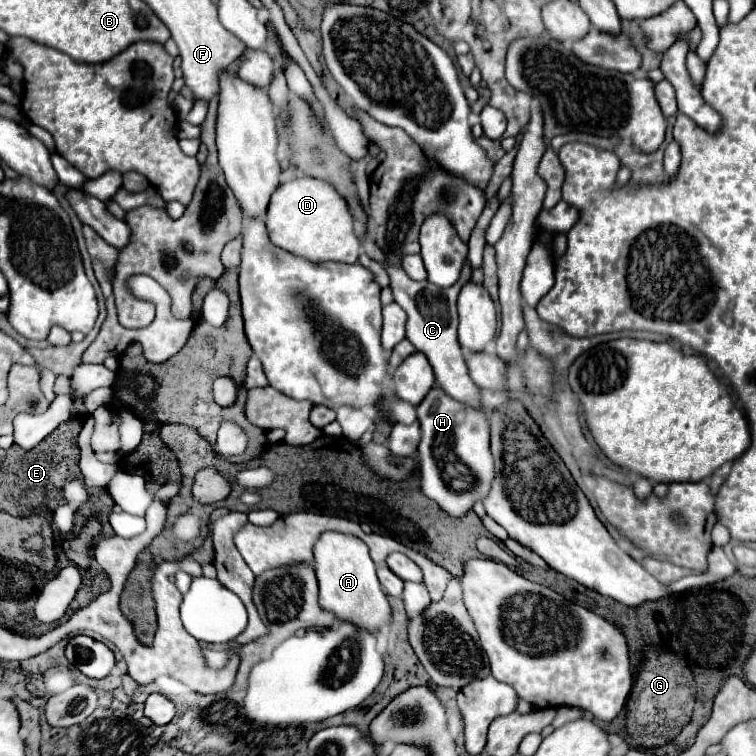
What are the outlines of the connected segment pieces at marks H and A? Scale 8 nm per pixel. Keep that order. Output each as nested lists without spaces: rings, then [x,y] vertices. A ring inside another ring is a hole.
[[[436,386],[428,392],[416,412],[422,426],[422,440],[418,446],[420,490],[448,516],[464,518],[478,500],[488,496],[494,480],[488,418],[480,416],[480,412],[472,412],[472,408],[464,408],[464,404],[456,404],[456,400],[444,396]]]
[[[326,532],[316,542],[314,558],[322,610],[332,612],[338,620],[350,622],[366,632],[378,632],[392,622],[392,608],[378,582],[374,562],[368,556],[368,546],[360,538],[340,532]]]

